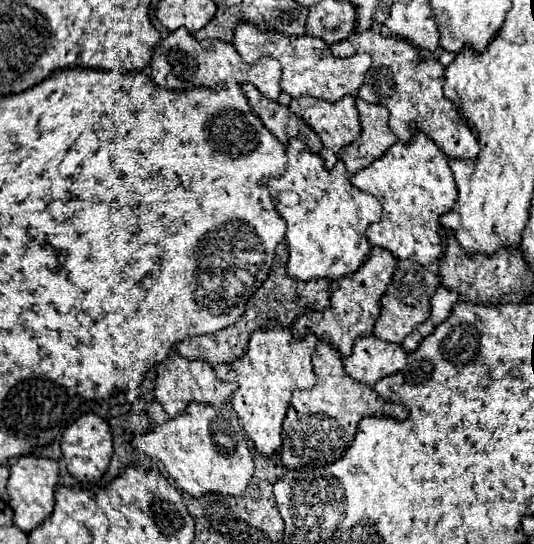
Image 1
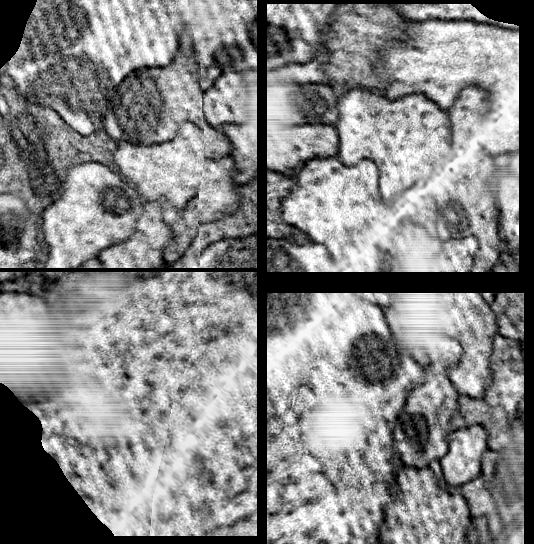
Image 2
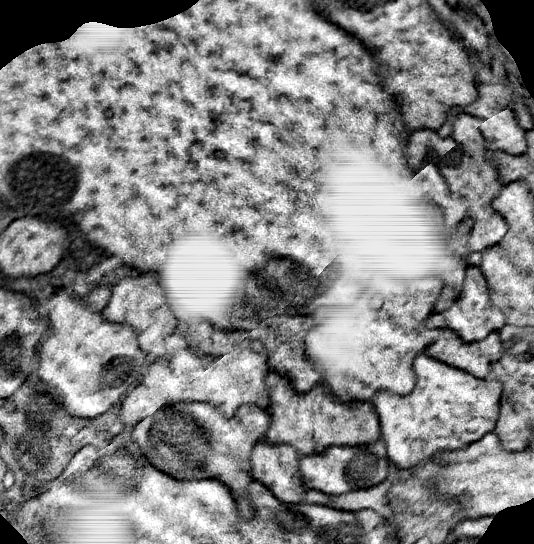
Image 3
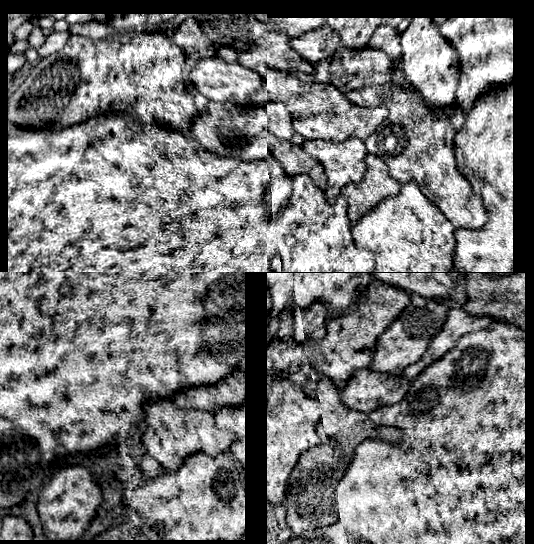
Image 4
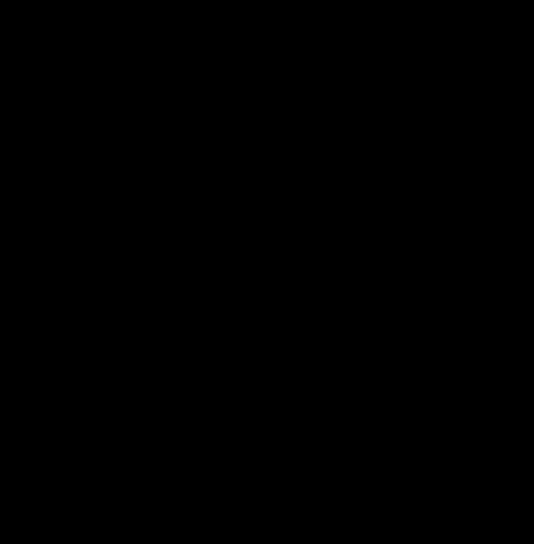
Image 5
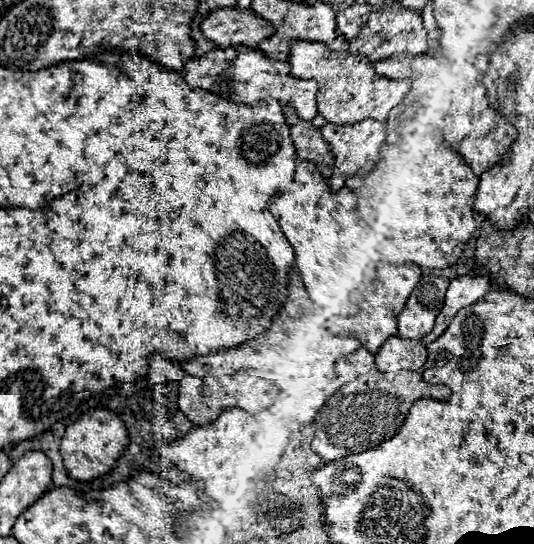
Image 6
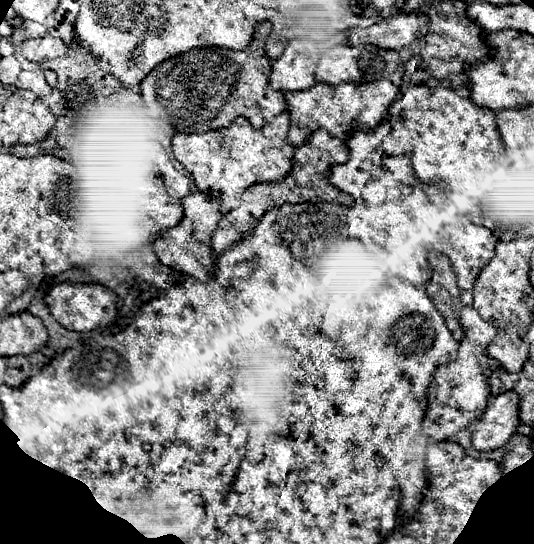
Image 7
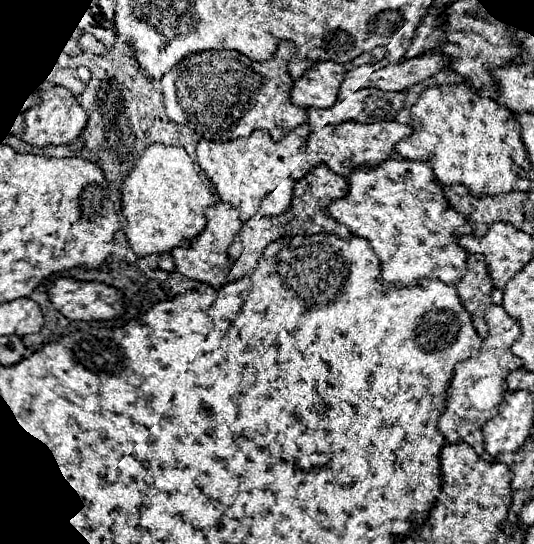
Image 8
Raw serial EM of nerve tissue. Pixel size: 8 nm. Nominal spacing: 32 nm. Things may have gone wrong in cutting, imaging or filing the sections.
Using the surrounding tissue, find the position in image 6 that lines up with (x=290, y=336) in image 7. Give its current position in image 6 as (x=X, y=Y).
(x=166, y=225)

